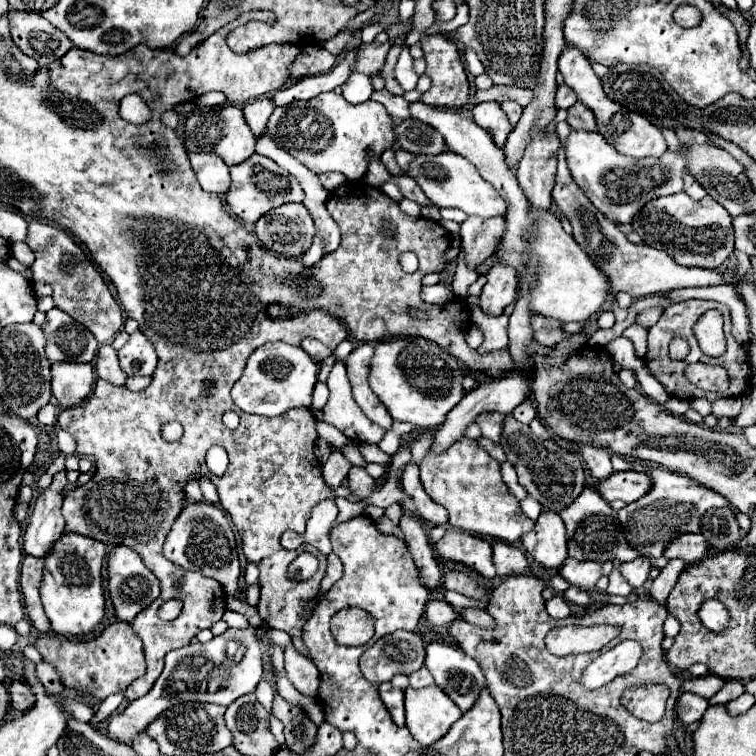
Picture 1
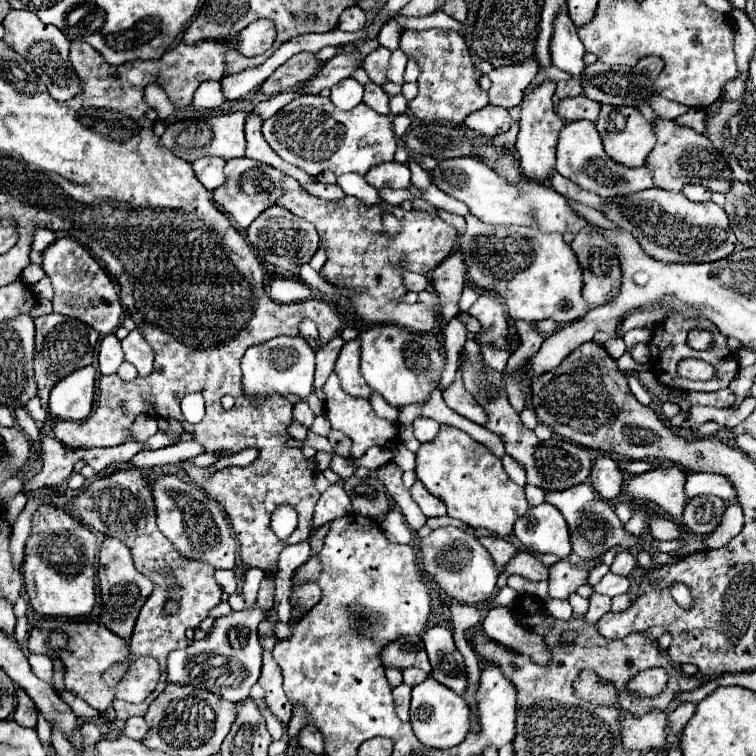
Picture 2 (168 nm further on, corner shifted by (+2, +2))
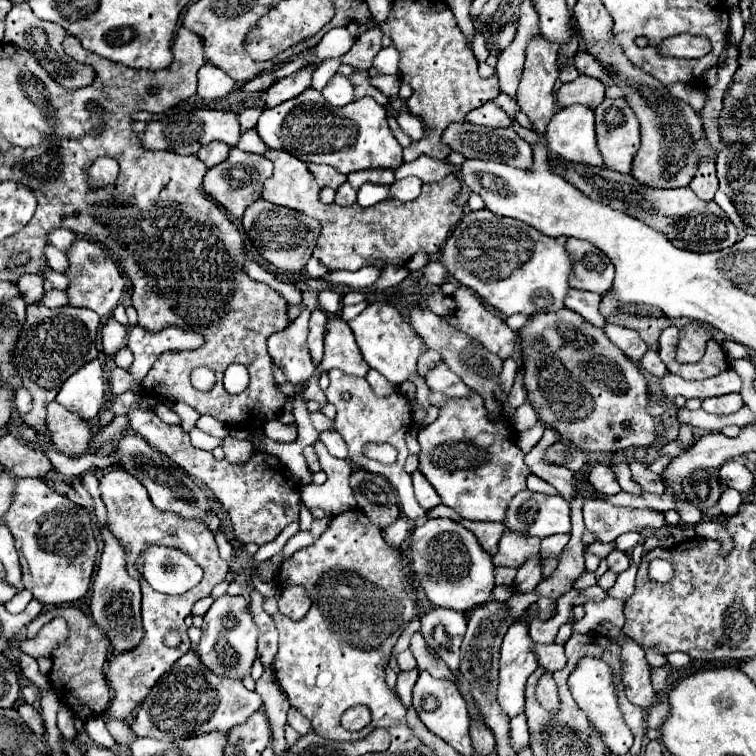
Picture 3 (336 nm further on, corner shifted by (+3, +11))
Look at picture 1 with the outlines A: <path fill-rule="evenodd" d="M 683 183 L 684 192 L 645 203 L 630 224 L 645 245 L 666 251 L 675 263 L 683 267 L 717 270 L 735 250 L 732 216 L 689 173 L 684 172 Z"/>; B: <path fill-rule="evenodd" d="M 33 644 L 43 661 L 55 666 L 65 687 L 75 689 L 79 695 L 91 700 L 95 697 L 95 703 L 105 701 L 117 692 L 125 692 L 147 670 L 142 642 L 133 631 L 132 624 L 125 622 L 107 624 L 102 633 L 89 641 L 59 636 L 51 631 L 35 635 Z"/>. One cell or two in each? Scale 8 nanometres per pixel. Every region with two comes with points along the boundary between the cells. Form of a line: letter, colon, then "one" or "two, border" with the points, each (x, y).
A: two, border (684, 192), (695, 200), (707, 195)
B: one

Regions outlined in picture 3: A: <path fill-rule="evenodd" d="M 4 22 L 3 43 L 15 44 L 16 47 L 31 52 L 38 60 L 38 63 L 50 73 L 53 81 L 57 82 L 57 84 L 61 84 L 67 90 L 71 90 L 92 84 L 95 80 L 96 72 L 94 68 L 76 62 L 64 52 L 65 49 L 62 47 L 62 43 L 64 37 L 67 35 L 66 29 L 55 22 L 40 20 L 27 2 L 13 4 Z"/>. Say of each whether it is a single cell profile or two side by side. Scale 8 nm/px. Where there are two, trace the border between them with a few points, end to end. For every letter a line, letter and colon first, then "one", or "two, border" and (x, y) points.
A: one

